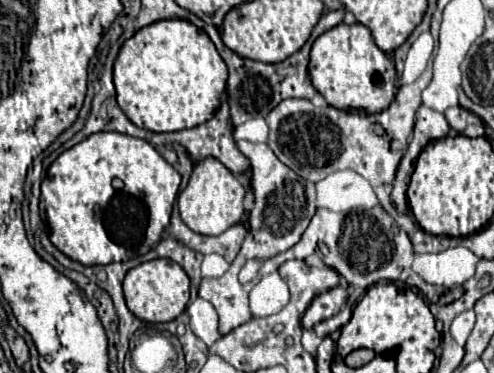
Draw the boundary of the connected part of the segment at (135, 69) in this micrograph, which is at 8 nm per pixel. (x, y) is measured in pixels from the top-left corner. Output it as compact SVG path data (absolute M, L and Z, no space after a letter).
M158 20L128 38L114 62L114 86L122 112L140 128L176 132L204 124L220 106L228 68L208 34L188 20Z

